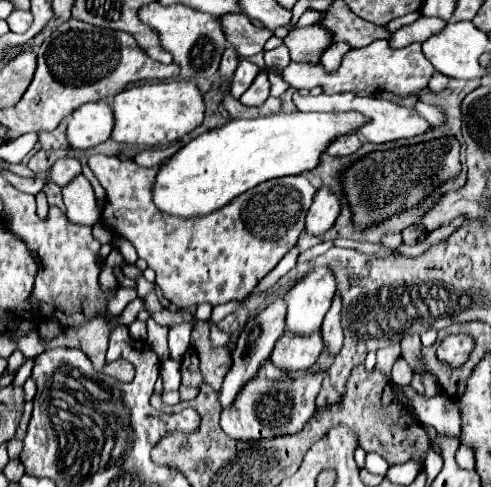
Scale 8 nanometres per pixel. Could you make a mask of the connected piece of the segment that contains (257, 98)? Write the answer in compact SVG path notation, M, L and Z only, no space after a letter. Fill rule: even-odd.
M263 68L259 70L251 88L241 96L241 102L247 106L259 106L267 100L267 96L269 96L269 74L267 74L267 68Z

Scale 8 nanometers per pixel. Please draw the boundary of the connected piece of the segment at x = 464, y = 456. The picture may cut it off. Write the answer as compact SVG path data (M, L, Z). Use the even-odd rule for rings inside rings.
M459 446L457 448L457 454L455 454L455 460L457 460L457 464L461 466L461 468L465 468L465 470L473 470L475 468L475 458L473 458L473 450L469 448L469 446Z

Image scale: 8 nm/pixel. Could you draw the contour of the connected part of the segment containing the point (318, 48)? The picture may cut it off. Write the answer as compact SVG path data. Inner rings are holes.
M317 24L295 28L285 38L285 46L291 52L291 60L307 62L307 64L319 64L321 56L331 46L331 42L333 42L333 34Z

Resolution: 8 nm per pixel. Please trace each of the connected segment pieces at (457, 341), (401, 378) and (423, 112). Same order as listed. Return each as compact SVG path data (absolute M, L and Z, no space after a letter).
M451 334L441 342L441 346L437 350L437 356L441 360L449 362L451 366L461 366L467 360L471 348L473 348L473 338L471 336L467 336L467 334Z
M399 356L393 364L393 372L391 372L391 380L395 384L409 384L411 382L411 374L413 374L413 368L405 362L403 356Z
M417 102L413 108L415 108L415 112L419 112L419 116L425 116L425 120L427 120L430 125L440 126L445 122L444 113L439 110L439 108L435 108L435 106Z

